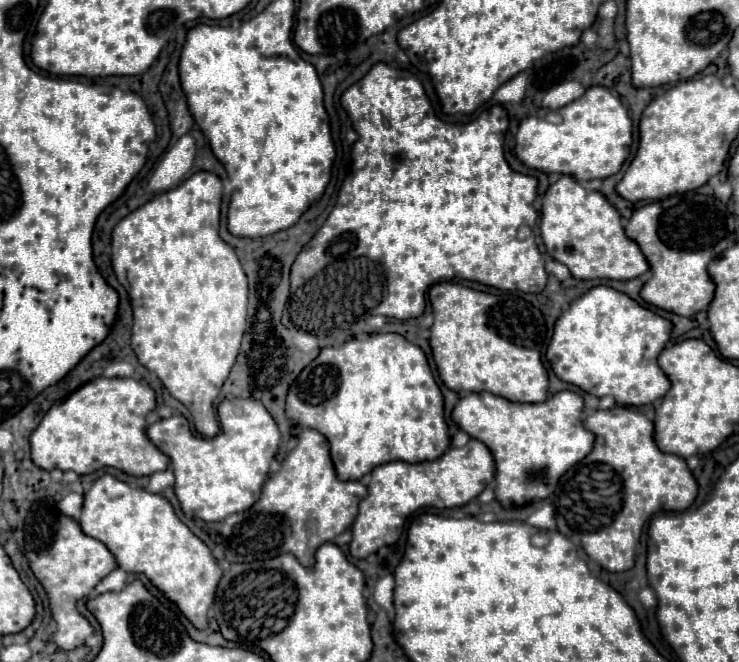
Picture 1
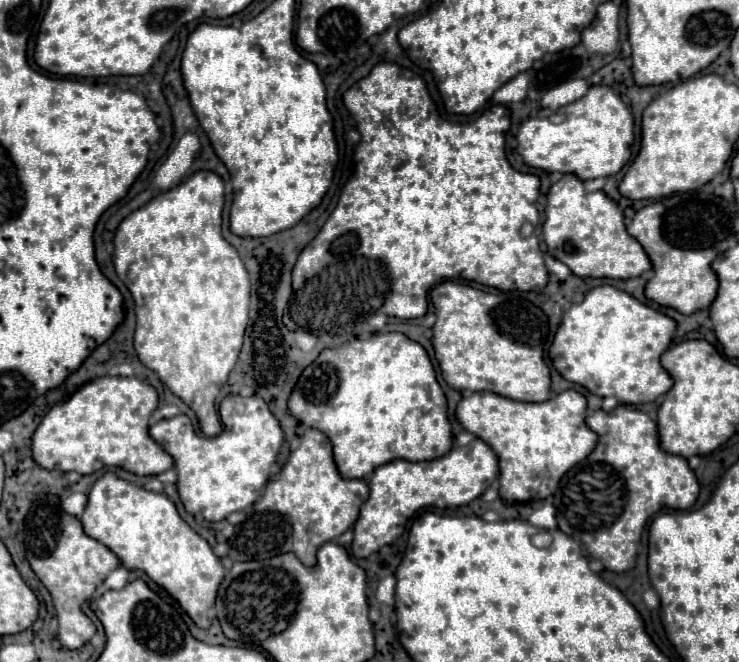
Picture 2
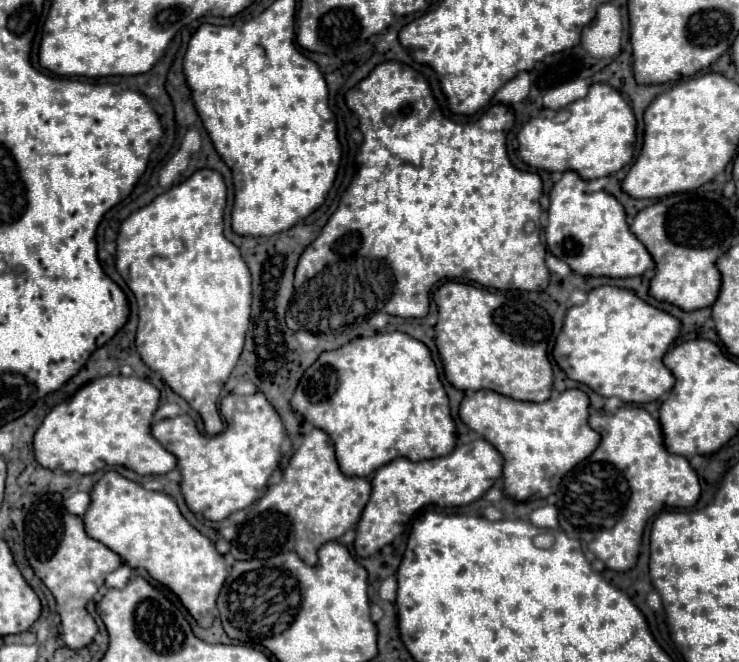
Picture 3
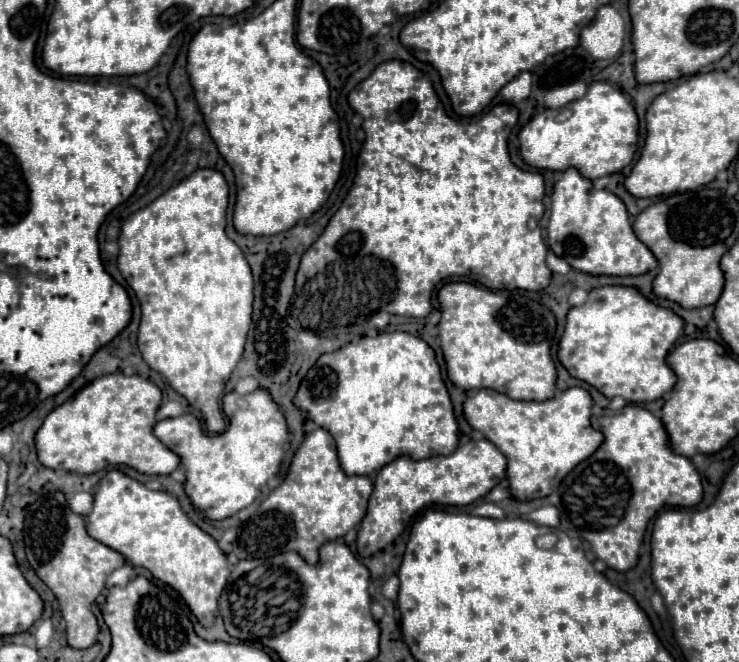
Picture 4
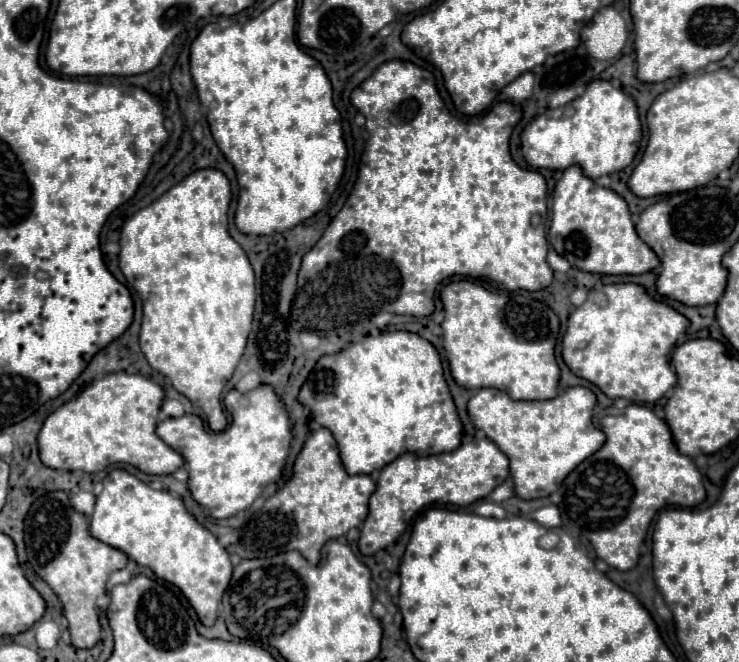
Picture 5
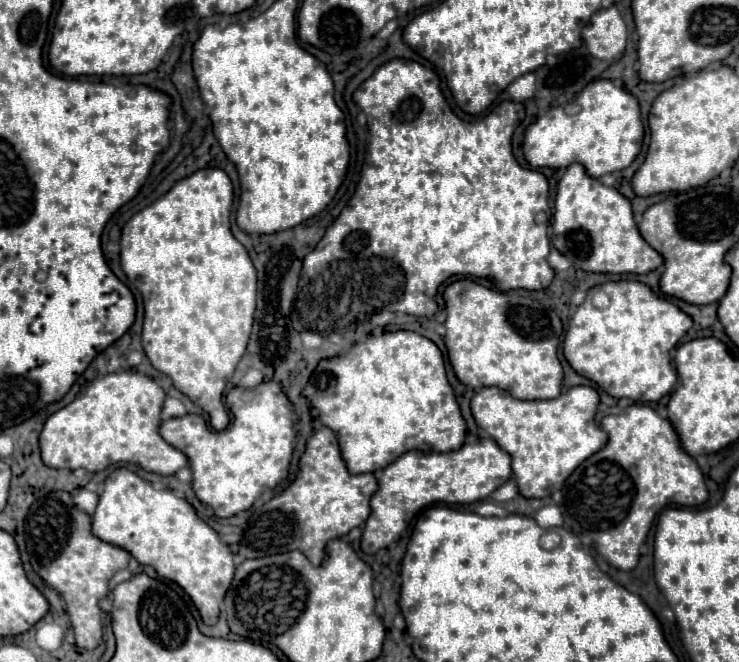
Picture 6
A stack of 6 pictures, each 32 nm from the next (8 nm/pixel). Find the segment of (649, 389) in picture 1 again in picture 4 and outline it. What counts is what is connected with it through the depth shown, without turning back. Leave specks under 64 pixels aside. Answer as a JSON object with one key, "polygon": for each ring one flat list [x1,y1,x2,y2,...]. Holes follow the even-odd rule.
{"polygon":[[602,286,590,294,588,302,568,312,558,358,574,378,588,382,606,398,622,396,636,404,654,402,676,384,666,356,682,330,684,320,678,314,654,304,638,288]]}

